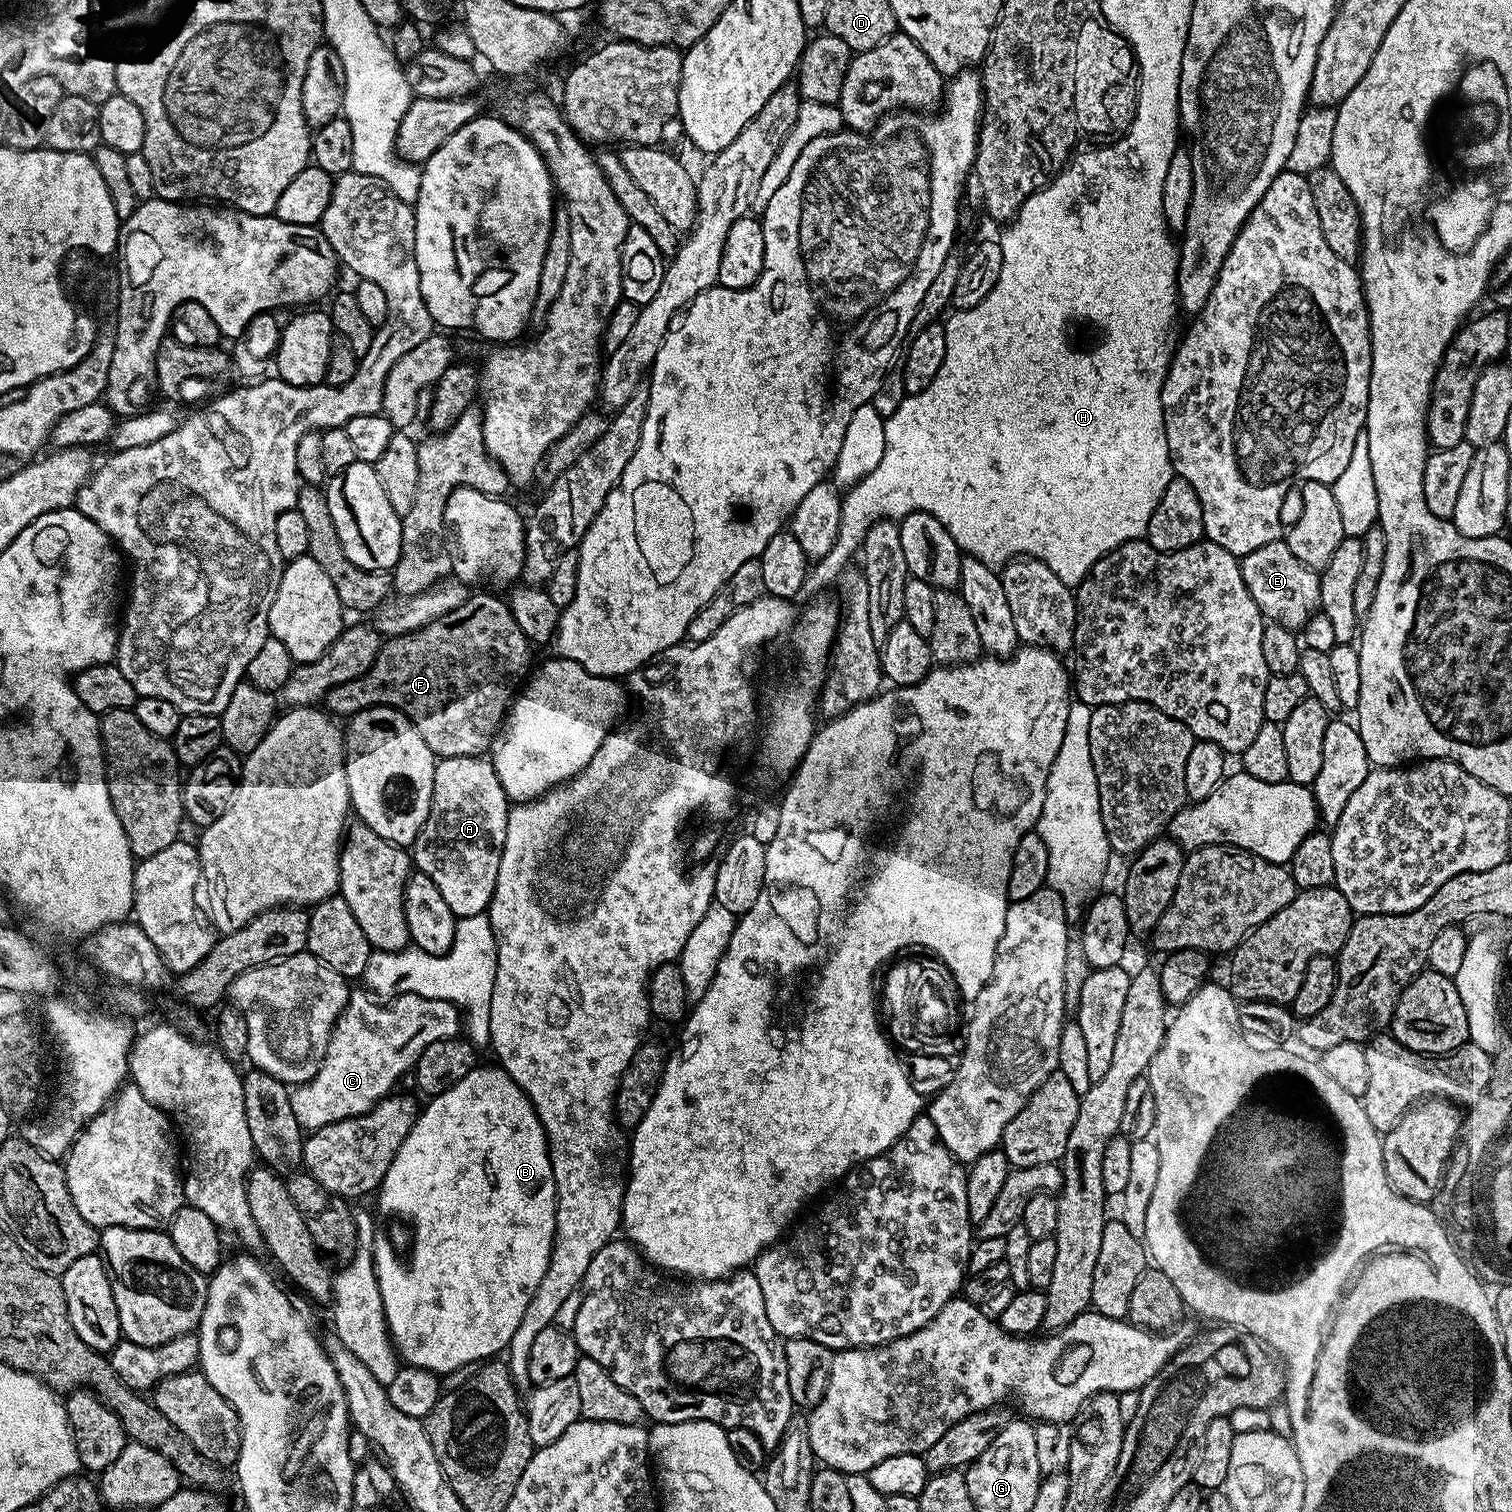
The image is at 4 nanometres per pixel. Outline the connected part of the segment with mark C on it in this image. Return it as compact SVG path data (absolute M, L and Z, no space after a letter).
M353 991L349 995L348 1004L336 1019L336 1025L328 1039L326 1054L316 1068L314 1078L291 1089L294 1118L298 1118L301 1129L315 1130L322 1126L330 1126L334 1122L342 1122L351 1116L366 1114L395 1089L392 1087L407 1072L409 1075L415 1069L422 1050L426 1050L430 1042L450 1040L461 1035L462 1012L451 1000L435 1000L401 992L393 995L389 1004L379 1004L376 1001L379 999L373 998L367 991L359 991Z

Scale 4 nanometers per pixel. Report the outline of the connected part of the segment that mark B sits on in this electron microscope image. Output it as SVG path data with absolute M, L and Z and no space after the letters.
M478 1066L466 1074L462 1082L431 1097L425 1108L423 1105L410 1134L406 1134L406 1142L402 1142L398 1154L394 1154L394 1162L390 1162L390 1170L386 1170L386 1178L382 1178L378 1189L381 1210L392 1216L405 1216L412 1223L412 1261L408 1268L396 1257L390 1245L378 1242L373 1248L378 1288L392 1345L396 1355L409 1368L424 1368L427 1372L445 1374L456 1372L467 1364L476 1366L499 1357L507 1349L510 1338L514 1338L514 1330L518 1330L518 1322L522 1322L522 1314L526 1314L526 1306L530 1306L530 1298L534 1298L534 1290L538 1282L542 1282L542 1274L546 1274L546 1266L550 1262L552 1243L556 1237L556 1187L550 1166L548 1139L530 1098L503 1068L491 1067Z

